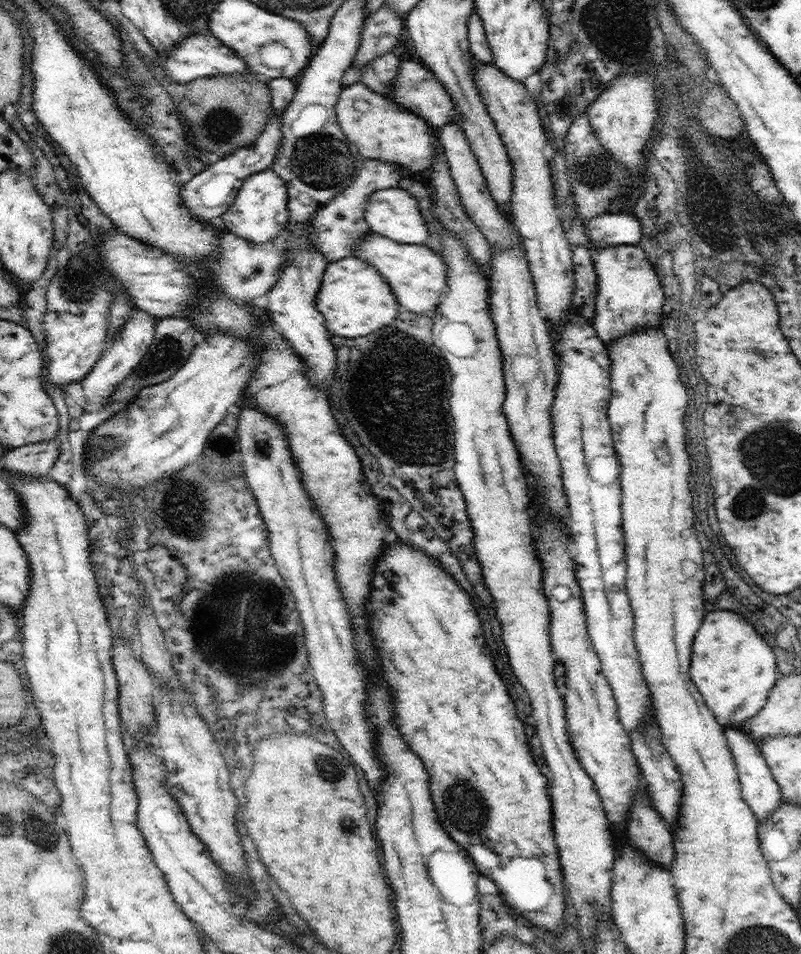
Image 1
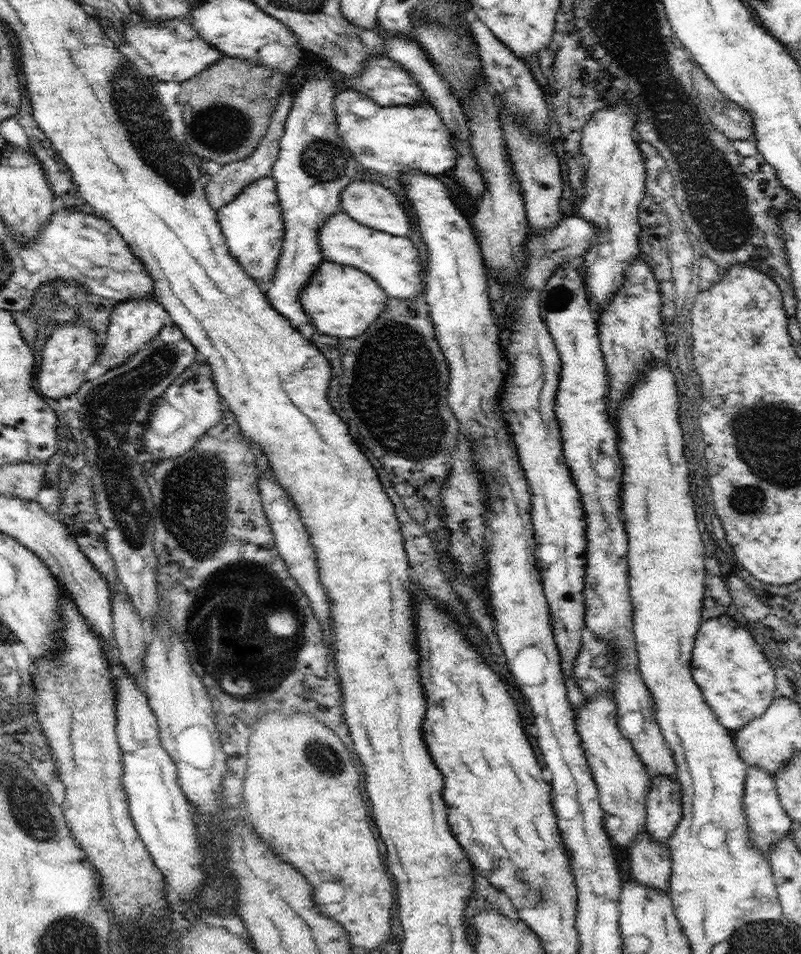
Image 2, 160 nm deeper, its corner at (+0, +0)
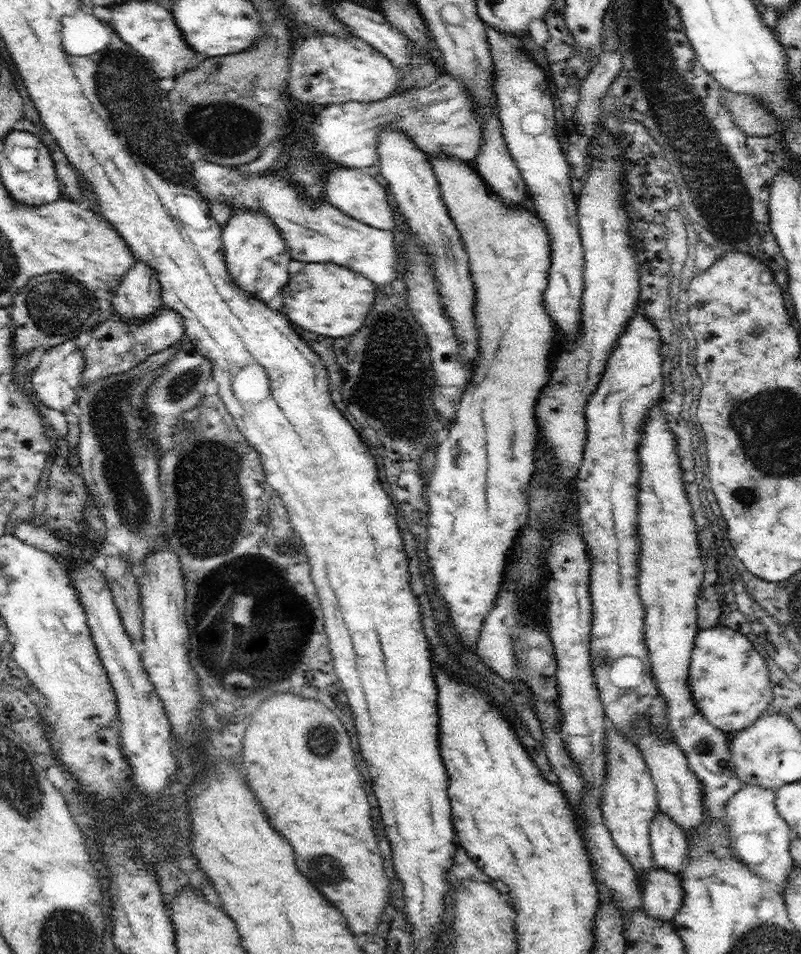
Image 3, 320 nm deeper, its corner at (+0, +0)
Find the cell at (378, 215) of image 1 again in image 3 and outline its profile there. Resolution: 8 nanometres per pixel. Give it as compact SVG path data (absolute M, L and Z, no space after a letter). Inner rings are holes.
M334 165L325 172L323 177L325 178L325 195L329 202L344 214L374 228L387 231L394 228L396 215L386 199L386 190L372 175L361 169Z

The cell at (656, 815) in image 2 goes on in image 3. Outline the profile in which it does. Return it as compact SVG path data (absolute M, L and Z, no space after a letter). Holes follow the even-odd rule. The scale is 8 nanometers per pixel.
M659 811L650 823L652 858L660 868L672 874L680 875L688 863L687 836L683 830Z

